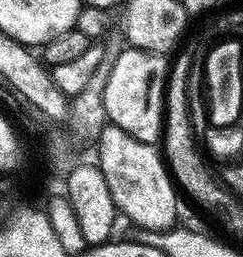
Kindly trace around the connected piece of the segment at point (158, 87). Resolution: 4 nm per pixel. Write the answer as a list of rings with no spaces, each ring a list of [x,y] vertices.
[[[125,46],[122,49],[121,53],[114,55],[114,65],[99,92],[100,107],[105,108],[104,119],[119,126],[119,130],[127,130],[131,138],[156,145],[163,136],[166,77],[170,72],[170,61],[165,56],[138,48]]]

